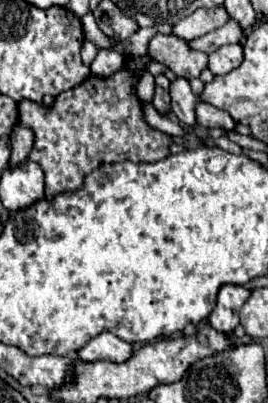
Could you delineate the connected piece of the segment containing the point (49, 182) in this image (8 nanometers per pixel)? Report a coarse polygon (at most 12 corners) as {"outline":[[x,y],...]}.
{"outline":[[150,57],[18,105],[46,197],[102,163],[150,163],[170,137],[132,87]]}

